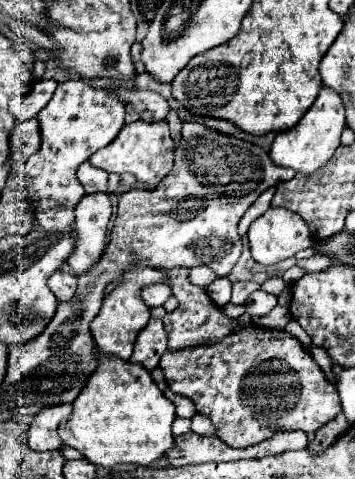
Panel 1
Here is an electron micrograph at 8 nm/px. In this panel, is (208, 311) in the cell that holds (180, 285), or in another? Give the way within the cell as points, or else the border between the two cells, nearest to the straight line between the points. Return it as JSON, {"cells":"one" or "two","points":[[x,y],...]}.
{"cells":"one","points":[[189,304]]}

